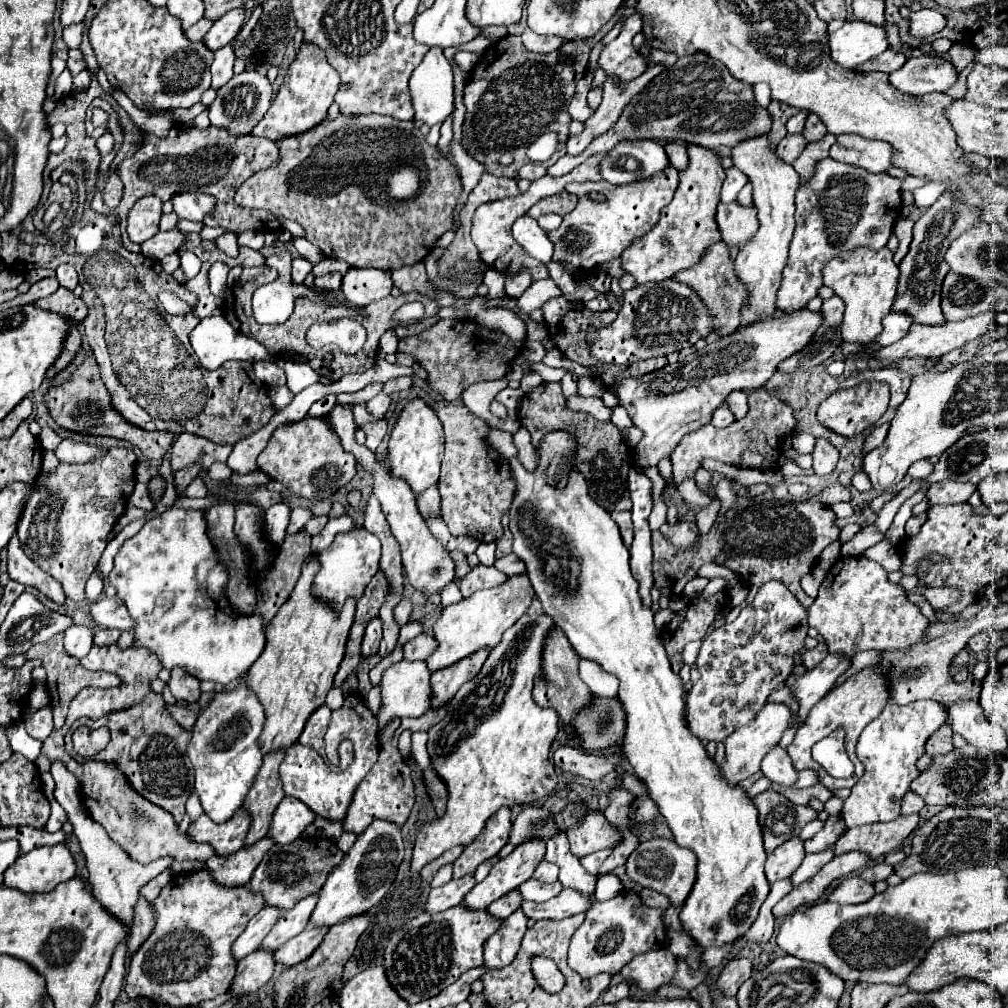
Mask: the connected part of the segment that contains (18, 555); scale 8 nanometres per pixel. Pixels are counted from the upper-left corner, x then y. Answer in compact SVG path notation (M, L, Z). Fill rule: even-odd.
M14 535L10 539L6 549L8 549L8 575L10 575L12 581L18 581L18 583L24 583L28 587L40 589L54 603L64 603L66 601L64 591L58 585L58 581L54 577L46 575L46 571L42 571L30 557L26 557L26 553L20 547L18 535Z

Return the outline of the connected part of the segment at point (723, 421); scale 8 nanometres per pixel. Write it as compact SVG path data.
M726 405L718 407L716 413L714 413L714 417L712 417L712 425L718 427L718 429L722 429L722 427L728 427L730 423L734 423L734 415L730 413L730 409Z

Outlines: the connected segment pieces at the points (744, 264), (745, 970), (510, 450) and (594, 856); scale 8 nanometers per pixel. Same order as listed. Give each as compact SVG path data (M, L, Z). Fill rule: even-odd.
M768 135L740 141L732 147L730 157L734 167L742 169L754 187L754 207L758 209L760 221L754 239L750 239L736 257L736 273L748 289L748 303L742 309L742 327L746 327L776 311L776 291L782 281L782 269L788 261L788 245L794 235L794 195L798 191L798 173L778 159L776 147L768 141Z
M736 957L732 959L724 971L720 973L718 979L718 991L722 991L722 995L736 995L738 987L750 977L752 973L752 963L746 957Z
M490 429L488 439L490 439L490 443L492 443L494 447L498 447L498 451L500 451L506 459L516 457L518 449L516 449L516 445L514 445L510 433L506 433L506 431L498 431L498 429Z
M606 849L606 851L598 851L598 853L590 853L586 857L580 859L580 863L586 867L586 871L590 875L598 875L598 867L602 865L602 861L612 853L612 849Z

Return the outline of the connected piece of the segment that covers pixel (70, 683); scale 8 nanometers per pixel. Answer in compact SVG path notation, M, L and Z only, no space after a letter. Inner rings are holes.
M64 633L54 635L52 639L48 639L46 643L38 643L34 647L30 647L30 651L26 653L26 659L41 659L42 666L46 670L46 686L51 695L51 709L53 719L56 721L56 727L62 727L66 721L66 713L68 713L68 705L70 701L84 689L84 687L118 687L120 679L112 673L102 673L102 671L88 671L80 665L80 661L72 655L68 655L62 647L62 639Z

